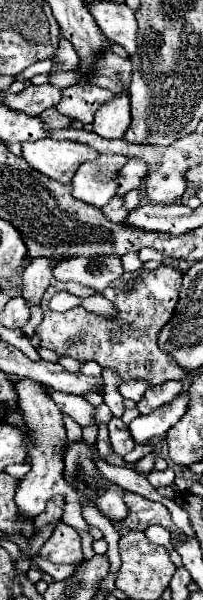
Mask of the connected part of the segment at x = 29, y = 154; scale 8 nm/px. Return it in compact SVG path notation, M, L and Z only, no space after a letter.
M36 141L36 143L22 143L22 157L24 161L44 173L50 179L60 183L70 183L76 169L98 157L94 149L88 145L80 145L74 141Z

